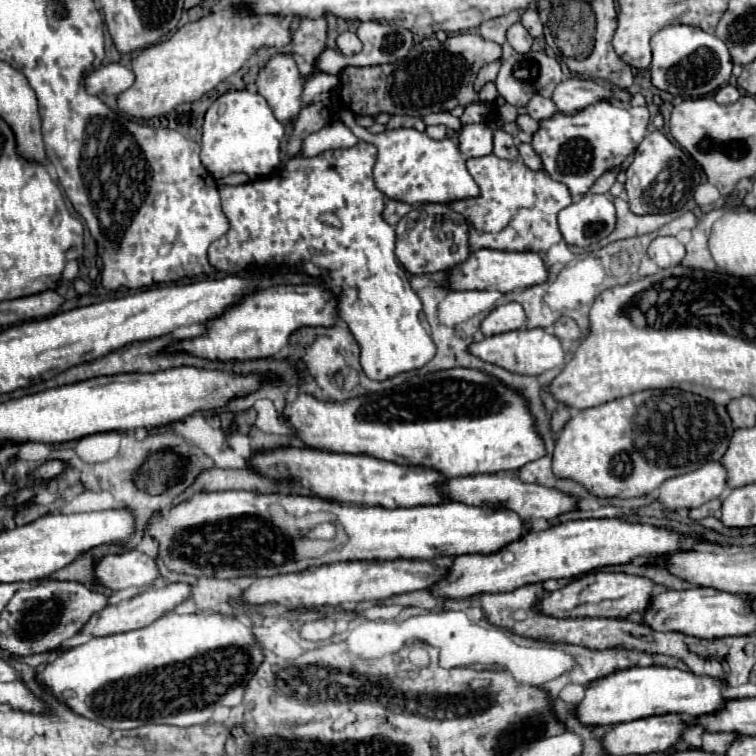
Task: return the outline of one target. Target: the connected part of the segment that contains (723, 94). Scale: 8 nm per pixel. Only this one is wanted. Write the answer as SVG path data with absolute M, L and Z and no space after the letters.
M732 84L720 86L720 88L716 90L716 94L714 94L714 100L716 100L718 104L732 104L732 102L736 102L738 98L740 98L740 90L738 90L736 86L732 86Z

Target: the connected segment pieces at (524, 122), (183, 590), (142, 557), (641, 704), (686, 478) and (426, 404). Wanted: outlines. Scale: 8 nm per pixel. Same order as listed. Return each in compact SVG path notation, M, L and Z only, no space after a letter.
M518 114L516 124L518 124L524 132L528 132L528 134L532 134L532 132L536 132L536 130L538 130L538 122L536 122L536 120L532 120L528 114Z
M168 584L168 586L156 586L156 588L150 586L142 594L128 598L116 606L106 606L106 610L100 610L98 614L94 614L94 618L90 618L90 622L86 622L86 626L82 628L82 634L110 636L110 634L120 634L120 632L144 628L144 626L152 624L156 618L160 618L166 610L184 602L188 596L190 596L190 586L186 586L186 584Z
M128 550L94 560L94 578L98 584L110 590L122 590L128 586L150 586L154 580L158 580L158 568L156 562L144 552Z
M636 666L630 670L614 670L614 674L606 674L606 678L598 678L598 682L586 686L586 696L576 706L576 716L584 726L608 726L656 714L682 714L696 718L712 714L724 706L726 698L722 696L722 688L724 680L720 678L696 676L678 668Z
M708 462L702 468L670 478L658 488L658 504L666 510L698 508L726 490L726 470L720 462Z
M472 368L414 374L394 390L366 394L344 402L320 402L310 394L298 394L284 406L282 418L292 426L294 436L304 446L344 454L370 454L372 458L398 462L402 466L430 466L430 470L442 470L446 478L514 472L526 462L544 456L544 444L532 428L534 418L528 414L524 398L496 378Z

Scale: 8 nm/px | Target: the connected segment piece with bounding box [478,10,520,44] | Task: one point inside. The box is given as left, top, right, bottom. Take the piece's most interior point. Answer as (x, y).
(495, 29)

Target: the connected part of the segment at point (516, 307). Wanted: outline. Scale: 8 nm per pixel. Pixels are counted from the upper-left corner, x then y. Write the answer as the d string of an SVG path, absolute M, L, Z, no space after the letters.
M508 302L496 306L480 324L480 330L484 336L494 336L510 330L518 330L526 324L524 308L518 302Z

